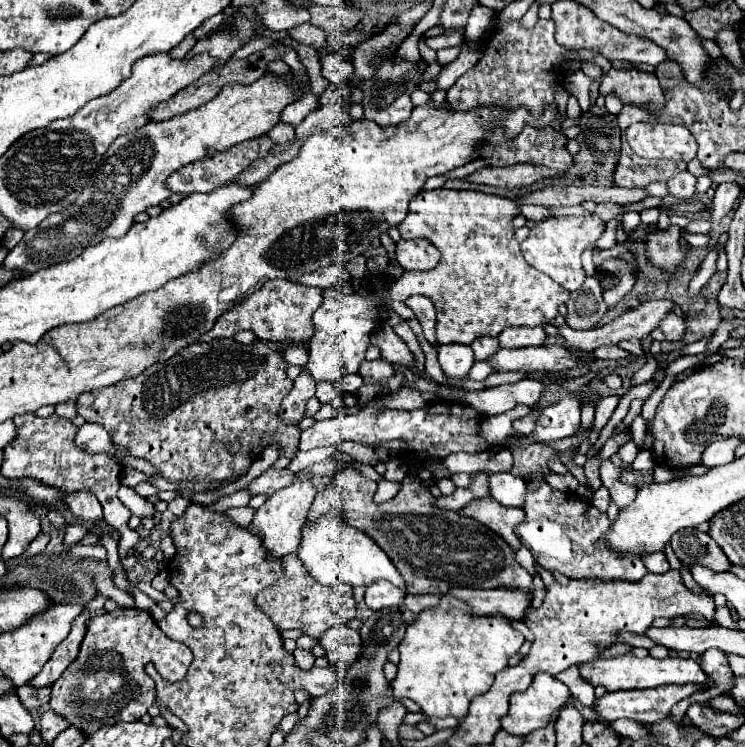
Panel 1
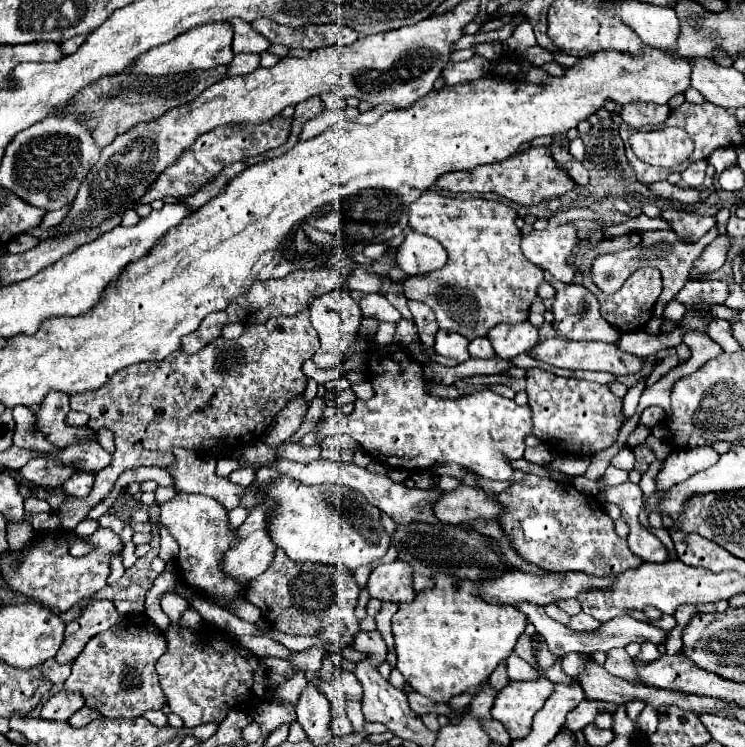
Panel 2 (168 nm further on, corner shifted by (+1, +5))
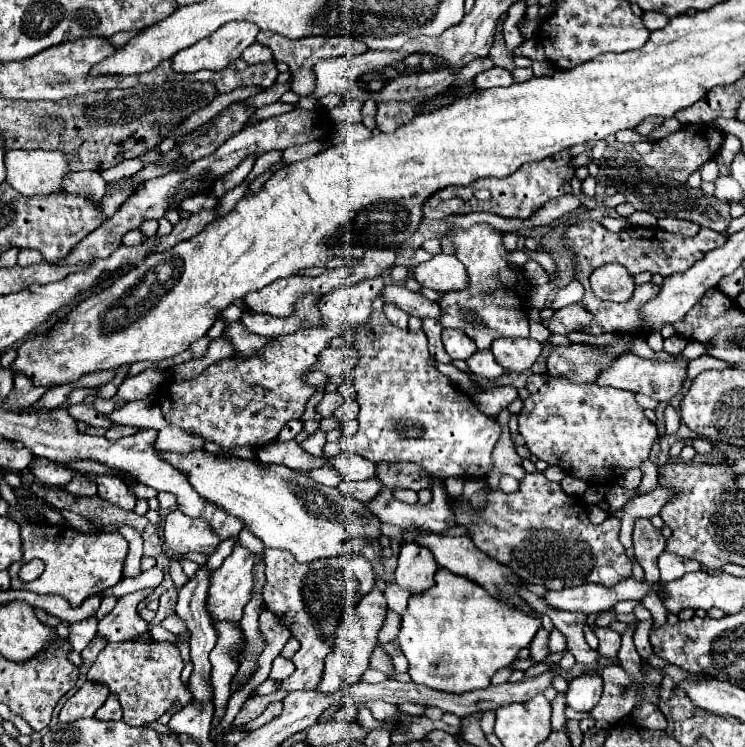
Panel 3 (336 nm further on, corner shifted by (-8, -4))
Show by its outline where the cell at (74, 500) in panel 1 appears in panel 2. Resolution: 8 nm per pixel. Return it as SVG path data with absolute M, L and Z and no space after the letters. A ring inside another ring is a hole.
M76 472L72 474L64 484L64 492L70 494L70 496L78 496L78 498L84 498L90 494L92 490L92 484L94 484L94 474L84 474L84 472Z

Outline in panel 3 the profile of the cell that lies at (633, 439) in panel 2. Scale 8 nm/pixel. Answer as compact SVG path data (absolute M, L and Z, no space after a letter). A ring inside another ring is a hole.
M547 373L531 375L525 387L531 391L531 397L525 399L525 405L519 413L519 431L529 451L541 461L557 465L569 475L587 481L589 485L603 483L631 467L639 467L641 463L645 463L655 439L659 437L655 423L643 415L643 409L637 405L633 393L629 391L599 387L595 383L573 383L565 377L553 379Z

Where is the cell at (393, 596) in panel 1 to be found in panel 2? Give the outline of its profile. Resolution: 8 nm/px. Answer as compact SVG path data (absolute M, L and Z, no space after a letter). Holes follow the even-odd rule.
M400 558L376 566L368 578L368 592L382 602L412 602L416 596L412 588L412 568Z

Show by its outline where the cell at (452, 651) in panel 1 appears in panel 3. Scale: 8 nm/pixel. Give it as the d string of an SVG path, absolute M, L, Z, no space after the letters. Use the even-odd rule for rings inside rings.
M437 569L435 585L421 595L409 597L397 641L409 661L413 683L423 683L445 693L467 693L489 687L491 677L517 659L539 627L541 619L507 607L487 595L481 585L461 575Z

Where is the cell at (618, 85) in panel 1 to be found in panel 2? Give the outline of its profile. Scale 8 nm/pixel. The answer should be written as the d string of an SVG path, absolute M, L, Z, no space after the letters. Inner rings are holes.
M632 102L628 106L622 106L622 120L634 128L640 130L644 126L656 126L656 124L664 124L666 118L670 114L670 106L656 106L650 102Z

